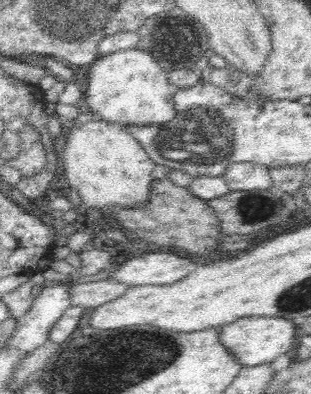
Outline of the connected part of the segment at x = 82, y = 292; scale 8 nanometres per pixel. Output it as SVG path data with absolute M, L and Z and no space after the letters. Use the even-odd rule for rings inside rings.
M110 279L88 282L88 284L74 281L70 288L70 301L72 301L72 306L96 309L102 304L108 304L124 296L126 290L128 290L128 285Z

